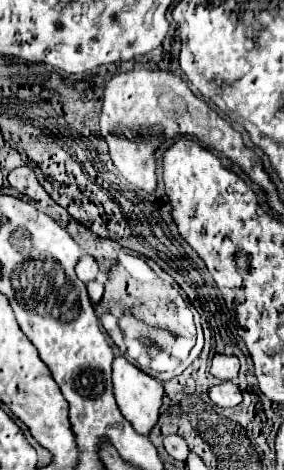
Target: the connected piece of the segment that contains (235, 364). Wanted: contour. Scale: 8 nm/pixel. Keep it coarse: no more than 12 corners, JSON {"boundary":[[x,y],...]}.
{"boundary":[[215,355],[211,375],[231,381],[239,373],[235,355]]}

